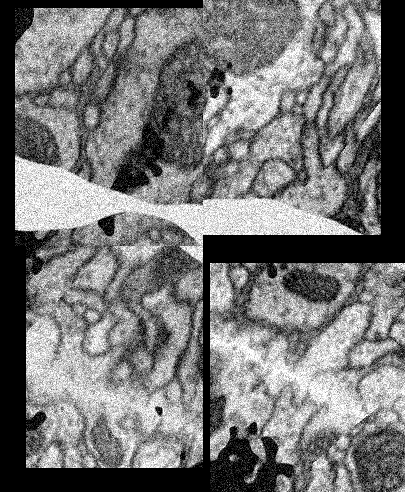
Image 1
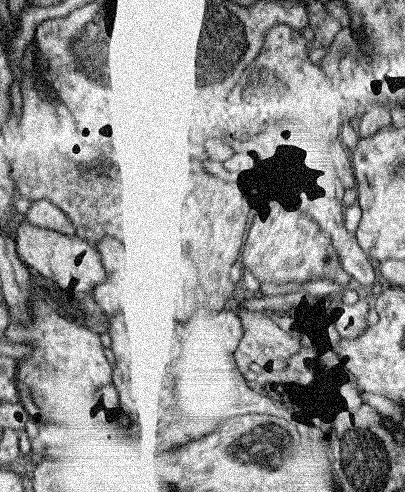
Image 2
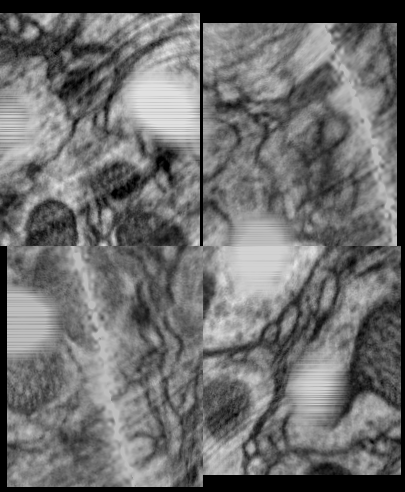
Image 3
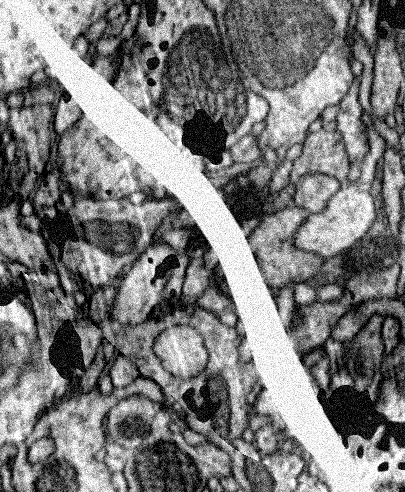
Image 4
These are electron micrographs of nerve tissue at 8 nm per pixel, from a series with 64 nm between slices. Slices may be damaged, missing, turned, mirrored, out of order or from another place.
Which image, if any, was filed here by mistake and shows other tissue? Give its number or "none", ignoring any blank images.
none

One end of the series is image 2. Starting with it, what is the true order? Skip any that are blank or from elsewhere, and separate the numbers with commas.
2, 3, 1, 4

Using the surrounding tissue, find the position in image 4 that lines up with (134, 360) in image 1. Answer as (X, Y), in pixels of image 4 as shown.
(309, 352)

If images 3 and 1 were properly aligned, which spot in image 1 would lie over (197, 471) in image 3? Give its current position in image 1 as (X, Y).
(366, 200)

